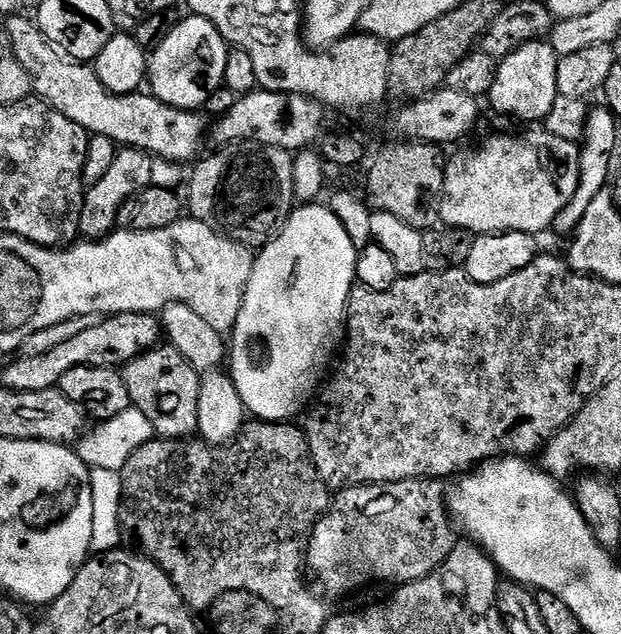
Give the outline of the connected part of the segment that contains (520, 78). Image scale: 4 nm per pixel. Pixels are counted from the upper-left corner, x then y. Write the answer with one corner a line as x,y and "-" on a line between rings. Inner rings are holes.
535,40
514,50
497,63
494,86
487,94
487,103
492,103
493,110
504,116
525,120
528,126
539,125
546,120
555,100
561,96
558,90
559,61
551,43
544,40

